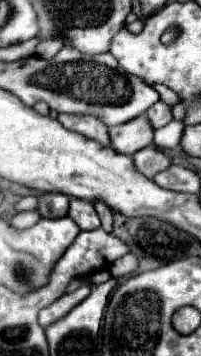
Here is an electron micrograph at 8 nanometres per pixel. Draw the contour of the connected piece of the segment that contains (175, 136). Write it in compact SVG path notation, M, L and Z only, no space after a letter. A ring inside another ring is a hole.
M171 121L169 125L161 127L155 131L155 145L157 147L167 147L167 149L173 149L179 145L181 141L181 135L183 135L183 121Z

